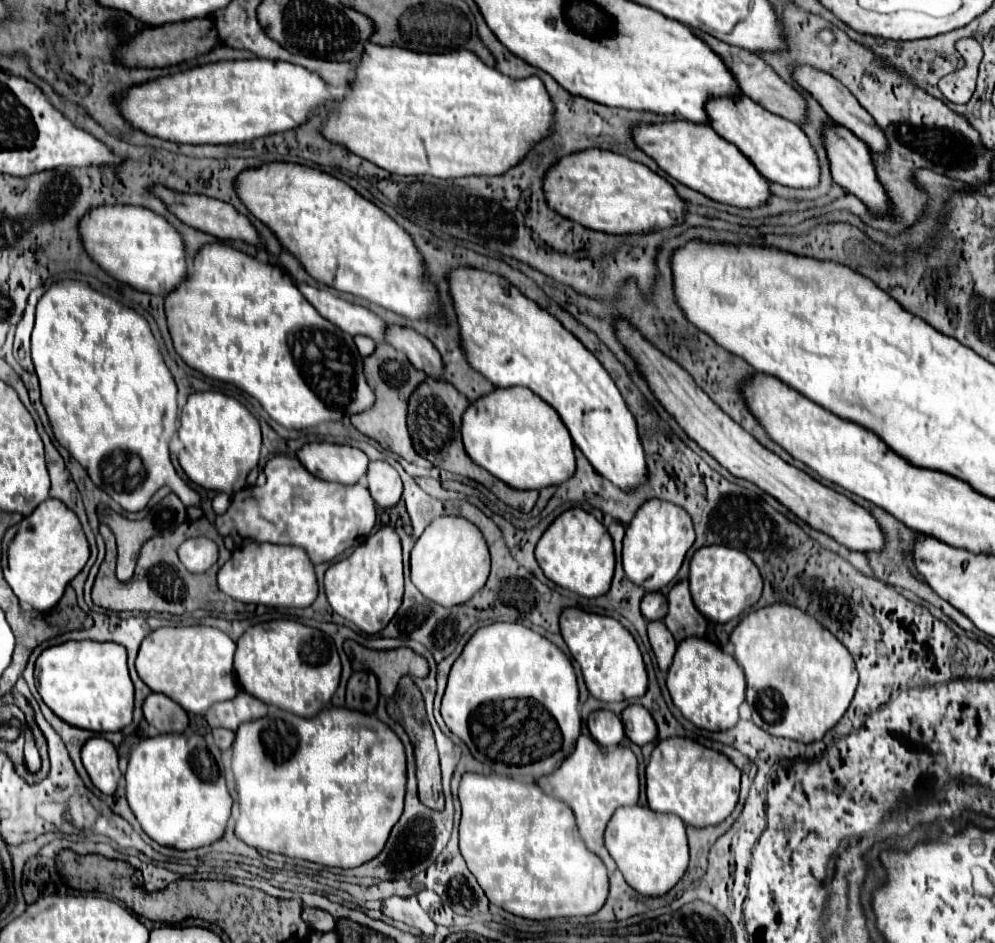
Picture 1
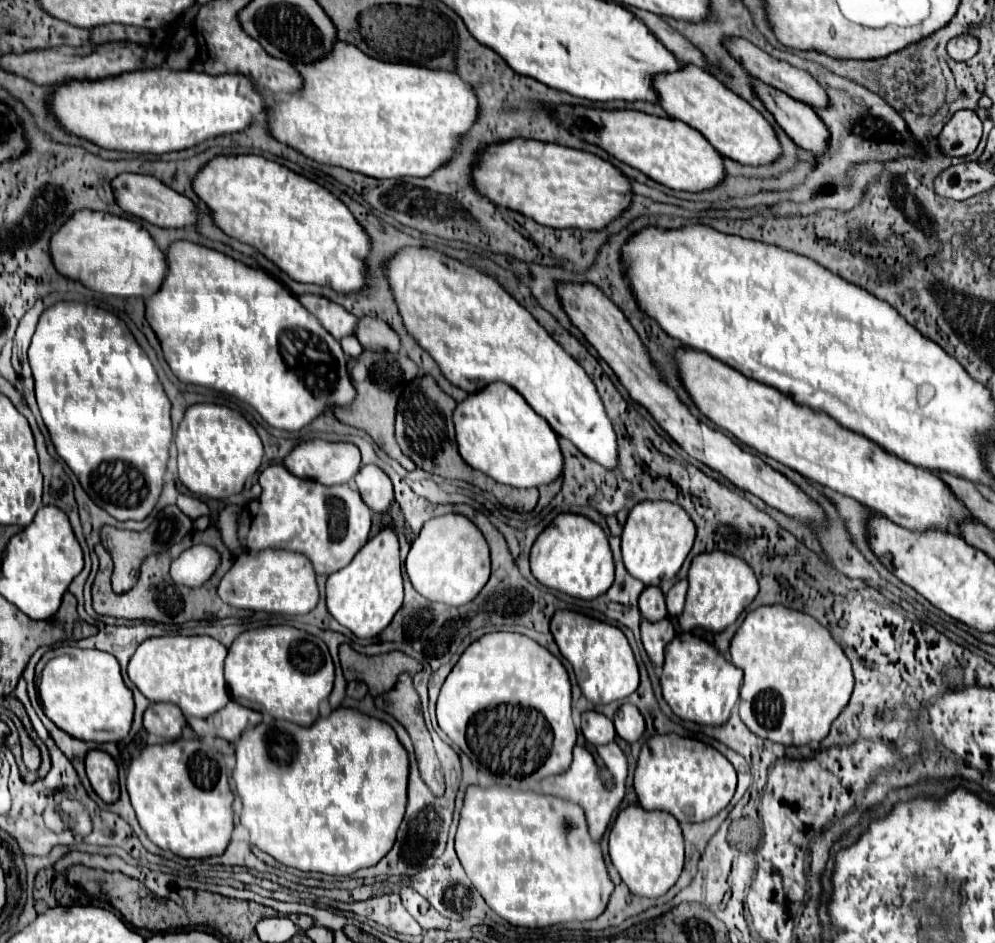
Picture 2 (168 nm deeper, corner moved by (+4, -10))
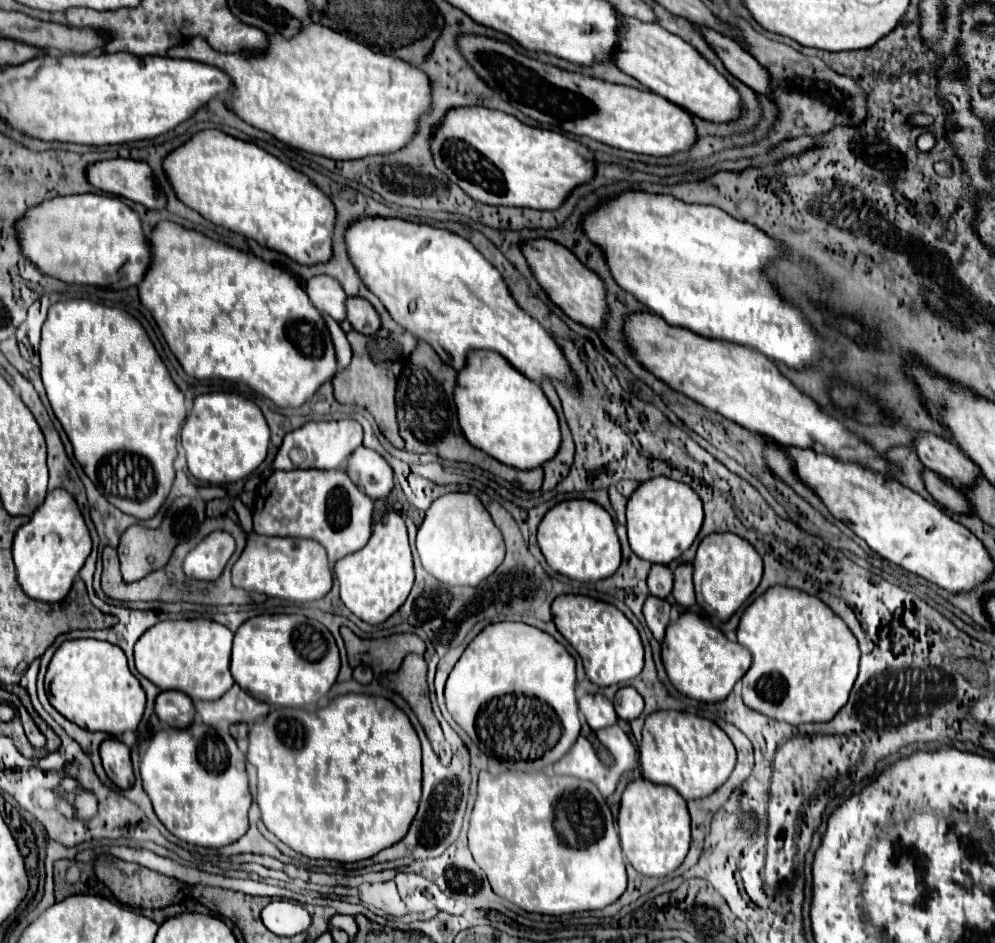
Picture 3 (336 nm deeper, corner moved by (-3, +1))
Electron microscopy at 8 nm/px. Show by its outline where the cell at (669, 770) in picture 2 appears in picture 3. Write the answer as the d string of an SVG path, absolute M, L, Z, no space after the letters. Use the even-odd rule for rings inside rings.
M676 710L654 712L644 722L640 742L642 776L652 784L672 786L686 802L710 796L732 774L736 752L730 738L710 720Z

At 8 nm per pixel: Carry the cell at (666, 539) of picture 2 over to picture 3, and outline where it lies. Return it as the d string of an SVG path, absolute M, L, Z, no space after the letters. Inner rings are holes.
M654 478L640 484L630 496L626 518L632 552L650 564L670 564L672 560L680 558L696 540L702 528L704 512L698 494L690 486L670 478Z

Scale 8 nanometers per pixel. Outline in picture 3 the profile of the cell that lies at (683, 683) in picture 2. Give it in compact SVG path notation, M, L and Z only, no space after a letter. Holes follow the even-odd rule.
M694 612L682 614L666 628L662 642L662 662L672 686L698 702L722 702L732 692L734 684L750 668L750 652L738 642L730 642L718 628Z

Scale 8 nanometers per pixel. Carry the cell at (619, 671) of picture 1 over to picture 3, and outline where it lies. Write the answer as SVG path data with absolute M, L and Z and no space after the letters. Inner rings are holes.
M566 594L558 596L552 602L552 616L558 632L572 644L580 654L586 676L600 688L632 680L642 672L644 666L644 646L638 630L632 622L612 604L588 598Z

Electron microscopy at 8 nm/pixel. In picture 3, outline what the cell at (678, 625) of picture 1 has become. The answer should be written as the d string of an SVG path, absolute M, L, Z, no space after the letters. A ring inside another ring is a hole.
M680 564L674 570L674 600L680 606L692 606L694 604L694 586L692 586L692 564Z

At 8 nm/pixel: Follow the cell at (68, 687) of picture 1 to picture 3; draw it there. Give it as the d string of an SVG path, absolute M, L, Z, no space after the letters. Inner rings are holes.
M66 640L52 656L46 672L48 700L70 722L90 732L106 732L120 736L126 730L136 730L146 694L130 672L126 654L114 644L102 640Z

